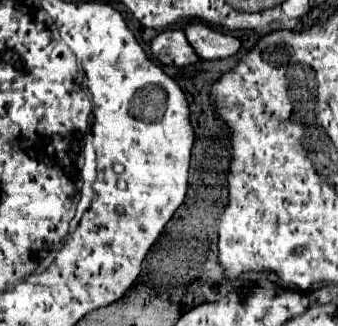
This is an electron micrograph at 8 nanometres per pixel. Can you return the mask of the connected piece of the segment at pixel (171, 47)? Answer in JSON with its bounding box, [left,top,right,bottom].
[151,30,199,66]

